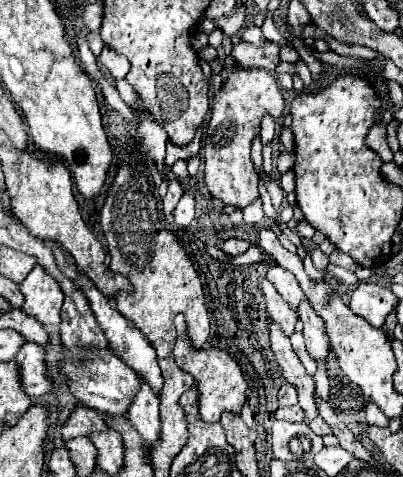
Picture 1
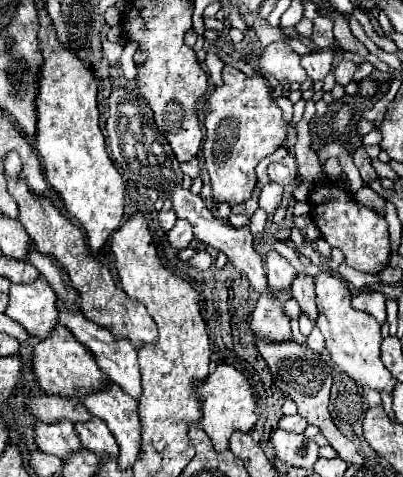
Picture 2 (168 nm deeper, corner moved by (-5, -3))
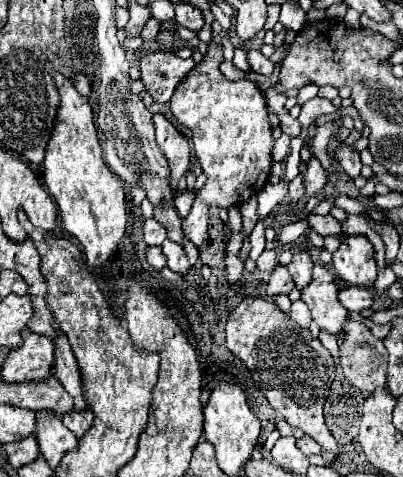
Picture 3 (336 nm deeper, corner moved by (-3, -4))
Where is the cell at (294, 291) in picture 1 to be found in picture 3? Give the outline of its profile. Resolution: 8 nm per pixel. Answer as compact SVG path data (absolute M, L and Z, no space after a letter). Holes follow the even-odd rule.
M263 251L261 257L257 259L257 269L259 271L273 271L277 267L277 253L275 251Z

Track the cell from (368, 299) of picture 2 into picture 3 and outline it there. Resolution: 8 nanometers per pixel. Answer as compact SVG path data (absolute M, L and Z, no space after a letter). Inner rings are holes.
M343 287L339 291L339 301L341 305L347 309L347 311L363 311L363 309L369 309L371 303L373 303L373 295L369 289L365 287Z

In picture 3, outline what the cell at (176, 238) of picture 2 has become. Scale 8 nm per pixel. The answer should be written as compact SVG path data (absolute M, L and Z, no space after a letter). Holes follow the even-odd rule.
M165 239L161 247L163 247L163 253L165 253L165 257L167 257L167 267L169 267L171 271L175 271L175 273L187 275L187 271L191 269L191 265L189 265L189 261L187 261L187 255L185 255L183 247L181 247L179 243L169 241L169 239Z

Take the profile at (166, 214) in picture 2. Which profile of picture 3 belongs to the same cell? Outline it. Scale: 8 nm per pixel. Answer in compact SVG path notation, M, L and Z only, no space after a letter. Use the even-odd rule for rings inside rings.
M147 219L143 225L143 241L147 247L161 245L165 241L165 227L161 227L155 219Z

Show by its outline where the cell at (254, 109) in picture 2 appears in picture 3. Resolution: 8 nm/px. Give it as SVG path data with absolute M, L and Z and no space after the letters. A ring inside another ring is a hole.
M209 41L203 61L195 65L193 71L177 85L169 103L175 119L191 129L197 161L207 175L207 183L197 191L191 213L181 223L185 237L195 247L201 247L207 239L207 215L211 205L225 209L231 205L241 205L261 191L271 173L273 131L267 119L267 101L249 79L229 81L219 71L221 61L221 45Z

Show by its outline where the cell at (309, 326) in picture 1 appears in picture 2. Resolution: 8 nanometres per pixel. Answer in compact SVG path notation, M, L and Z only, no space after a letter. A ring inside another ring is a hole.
M297 274L291 286L291 296L299 302L301 310L307 314L309 320L317 320L317 308L315 308L315 288L313 288L313 278L305 274Z

